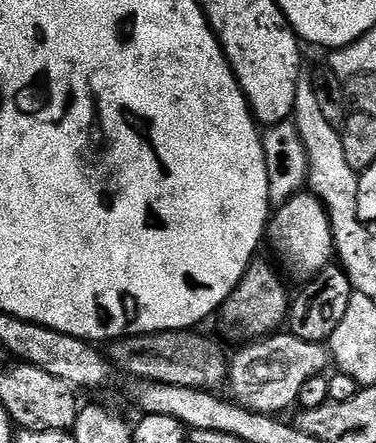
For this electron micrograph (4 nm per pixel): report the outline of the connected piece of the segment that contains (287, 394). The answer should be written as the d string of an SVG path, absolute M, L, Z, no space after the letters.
M292 334L281 335L258 339L242 347L237 357L232 357L227 388L233 391L231 396L236 403L256 412L281 414L284 408L298 403L299 392L311 378L322 375L326 371L324 368L330 367L330 351L325 344L307 342Z

